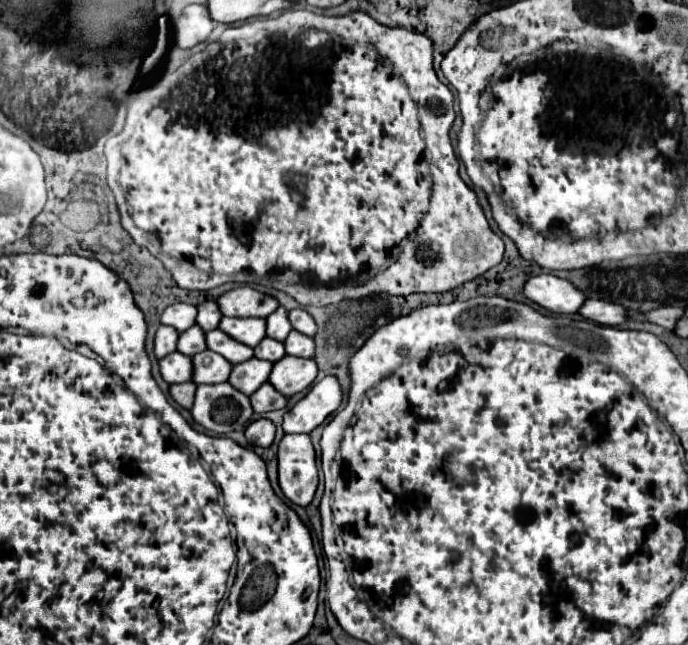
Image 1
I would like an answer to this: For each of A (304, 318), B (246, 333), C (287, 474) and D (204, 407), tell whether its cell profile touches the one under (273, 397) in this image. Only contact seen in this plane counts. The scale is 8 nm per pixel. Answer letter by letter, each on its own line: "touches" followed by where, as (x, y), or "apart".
A: apart
B: apart
C: apart
D: touches (251, 403)

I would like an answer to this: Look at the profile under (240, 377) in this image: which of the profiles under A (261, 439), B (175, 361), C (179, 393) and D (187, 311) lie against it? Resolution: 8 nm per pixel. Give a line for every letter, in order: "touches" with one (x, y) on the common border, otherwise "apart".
A: apart
B: apart
C: apart
D: apart

